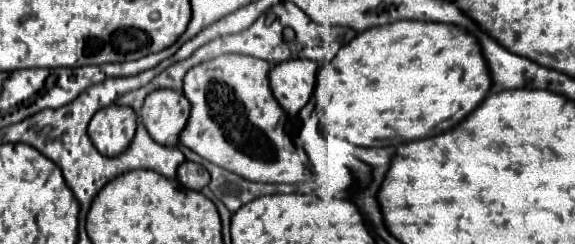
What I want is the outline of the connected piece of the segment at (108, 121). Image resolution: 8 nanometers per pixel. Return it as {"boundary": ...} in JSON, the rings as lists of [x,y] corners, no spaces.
{"boundary":[[[130,106],[100,108],[88,126],[88,136],[104,156],[122,154],[136,132],[136,112]]]}

